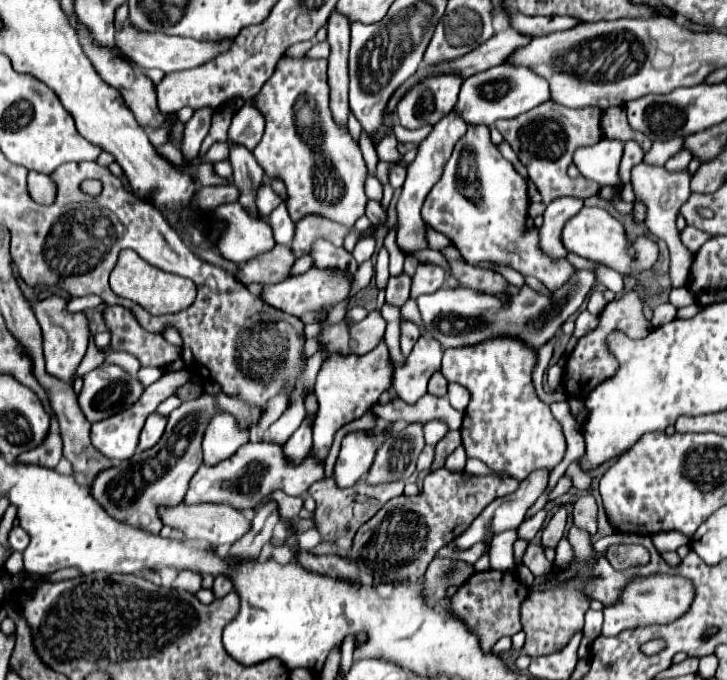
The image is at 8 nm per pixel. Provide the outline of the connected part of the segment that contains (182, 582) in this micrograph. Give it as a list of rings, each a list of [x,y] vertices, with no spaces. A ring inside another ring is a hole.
[[[182,570],[172,586],[180,588],[180,590],[188,590],[188,592],[198,592],[200,586],[202,586],[202,574],[198,574],[198,572],[194,574],[190,570]]]

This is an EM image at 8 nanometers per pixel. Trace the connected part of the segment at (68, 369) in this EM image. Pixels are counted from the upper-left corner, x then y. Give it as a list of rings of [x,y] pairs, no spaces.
[[[48,296],[44,300],[32,300],[30,302],[32,312],[36,314],[38,324],[42,326],[42,336],[44,336],[44,358],[46,358],[46,370],[50,376],[60,378],[64,382],[72,382],[76,368],[80,366],[86,348],[88,348],[88,320],[82,312],[70,314],[66,312],[66,300],[60,296]]]

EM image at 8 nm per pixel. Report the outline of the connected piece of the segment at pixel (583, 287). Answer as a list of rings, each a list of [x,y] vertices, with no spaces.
[[[578,270],[576,278],[570,278],[570,282],[562,286],[562,290],[552,292],[552,298],[546,298],[528,286],[524,288],[510,286],[508,308],[504,308],[502,302],[498,302],[498,298],[494,296],[474,294],[474,290],[462,290],[462,288],[440,288],[432,294],[420,296],[416,302],[418,302],[420,316],[426,318],[424,320],[426,328],[442,328],[444,348],[482,342],[486,338],[494,338],[496,334],[518,334],[520,338],[526,338],[530,346],[540,348],[558,332],[564,320],[580,308],[580,304],[588,298],[588,292],[594,286],[594,282],[596,280],[592,272]]]

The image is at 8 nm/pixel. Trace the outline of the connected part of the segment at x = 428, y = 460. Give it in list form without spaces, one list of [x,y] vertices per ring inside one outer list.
[[[430,444],[424,446],[424,450],[422,450],[420,458],[418,458],[418,470],[428,470],[428,468],[432,466],[432,462],[434,462],[434,454],[436,454],[434,450],[436,450],[436,448],[430,446]]]

